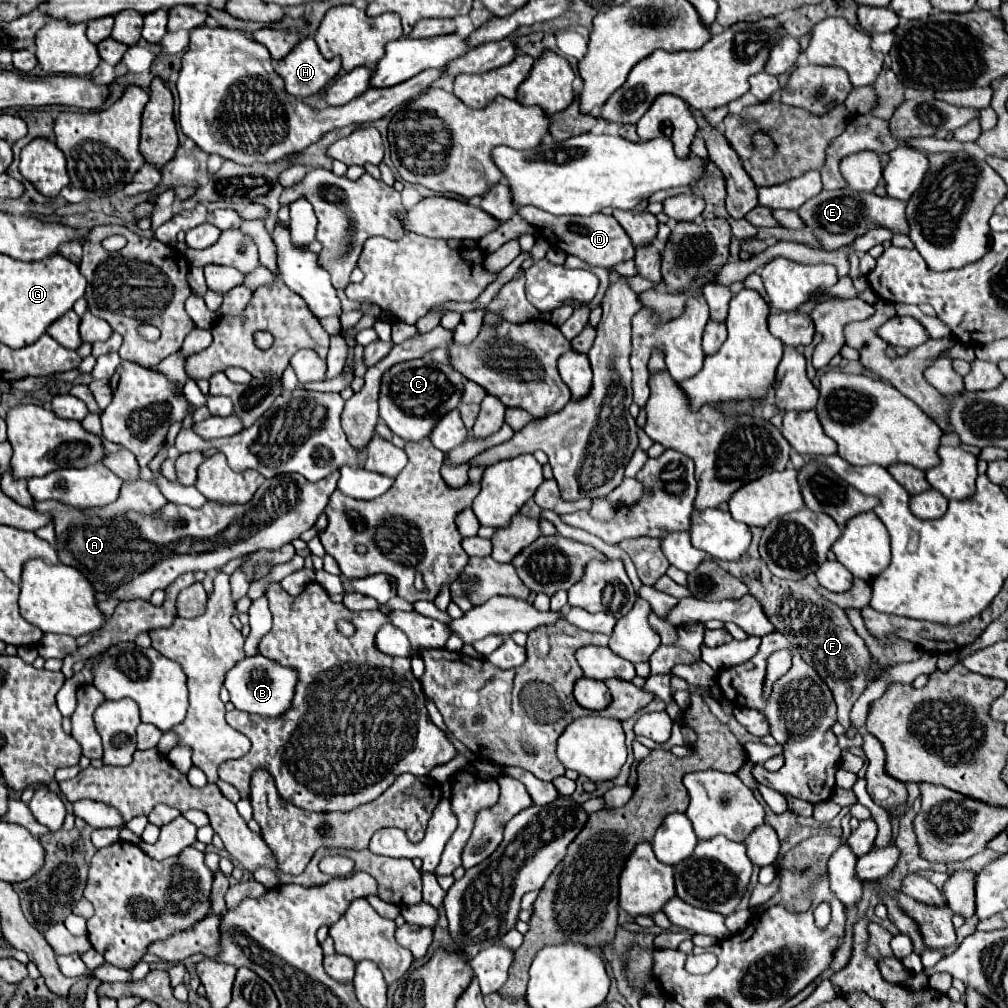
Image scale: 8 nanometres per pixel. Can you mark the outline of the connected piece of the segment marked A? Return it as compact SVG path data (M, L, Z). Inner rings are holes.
M339 470L319 482L307 482L299 474L275 476L263 480L247 504L205 502L195 510L169 502L163 506L163 522L159 522L157 516L137 512L101 520L51 500L35 502L35 508L55 516L55 550L61 564L83 572L91 586L109 598L121 602L135 598L149 600L155 590L165 590L185 572L219 570L233 558L263 548L279 548L299 538L299 534L309 530L323 514L329 496L337 488L337 480ZM175 520L183 520L183 526L177 526Z

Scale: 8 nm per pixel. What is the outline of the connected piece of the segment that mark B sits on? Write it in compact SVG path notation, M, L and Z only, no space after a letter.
M261 654L239 660L239 664L235 664L225 676L225 688L229 690L231 702L237 710L259 714L259 716L269 716L269 718L281 716L291 706L295 684L297 684L295 670L283 668L283 666L267 660Z

